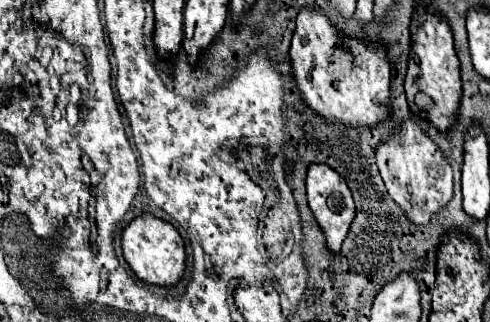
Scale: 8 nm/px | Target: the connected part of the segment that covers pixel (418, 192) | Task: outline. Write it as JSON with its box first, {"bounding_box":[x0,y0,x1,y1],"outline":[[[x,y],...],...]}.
{"bounding_box":[376,119,452,225],"outline":[[[406,119],[394,129],[394,135],[376,149],[376,163],[390,197],[404,209],[416,225],[426,225],[430,217],[452,199],[452,167],[440,147],[420,129],[418,123]]]}

